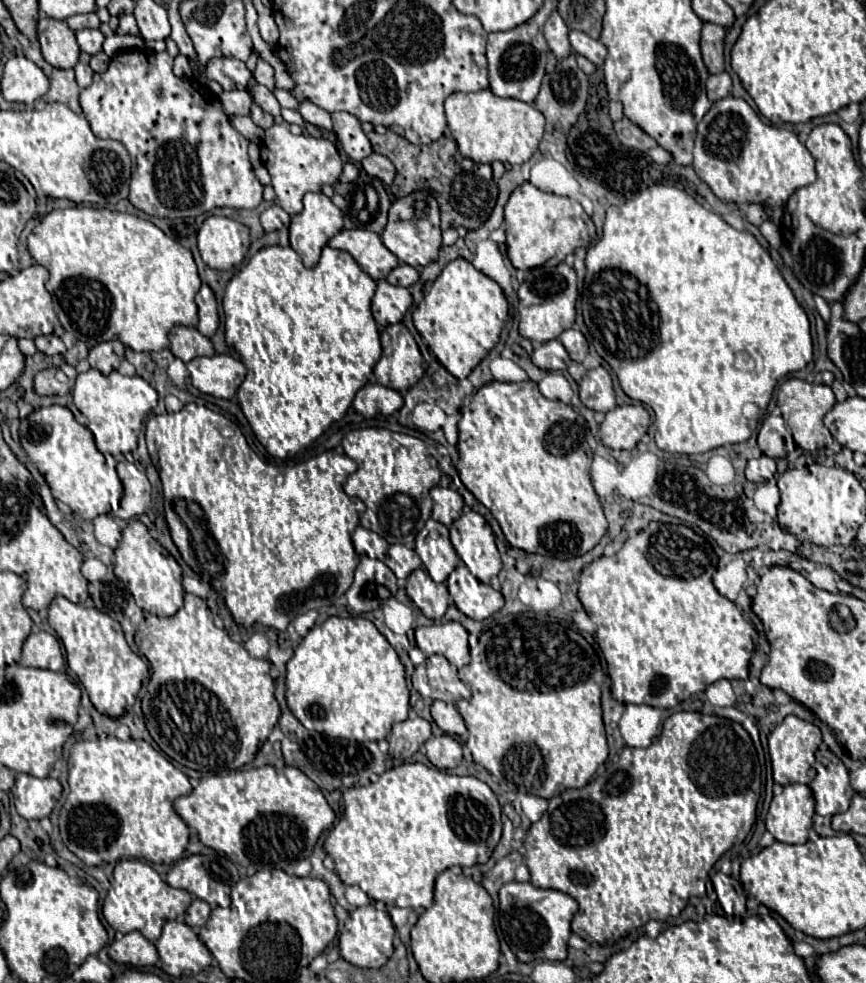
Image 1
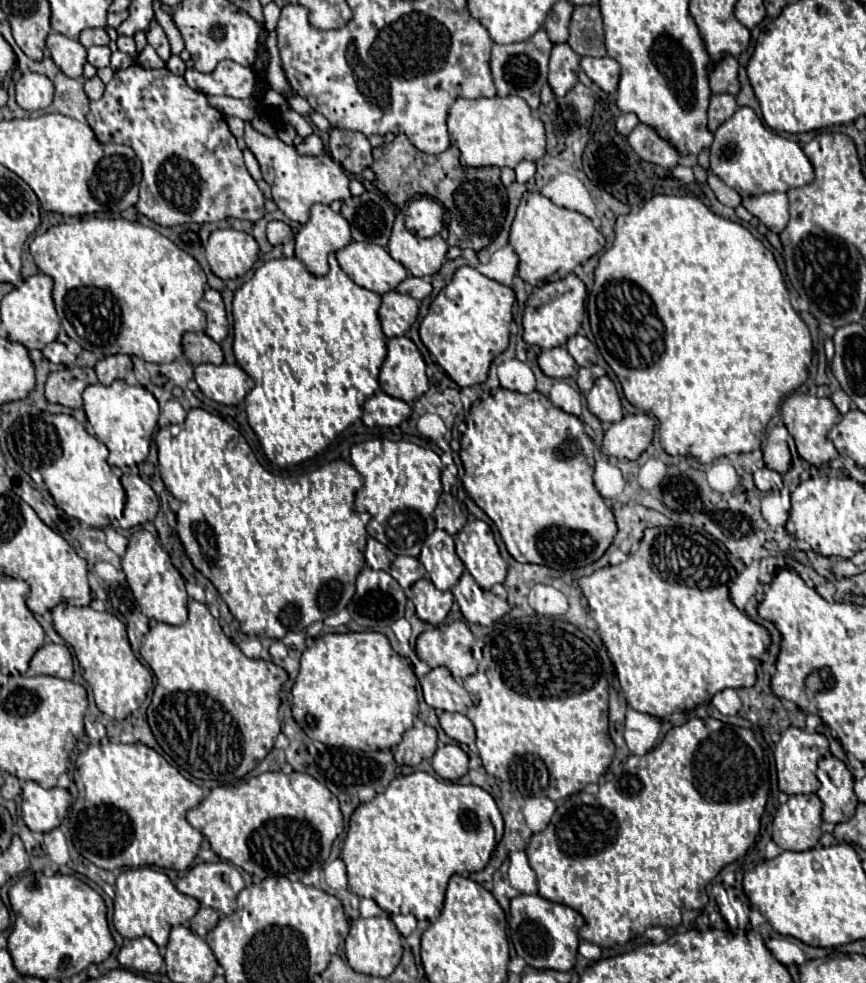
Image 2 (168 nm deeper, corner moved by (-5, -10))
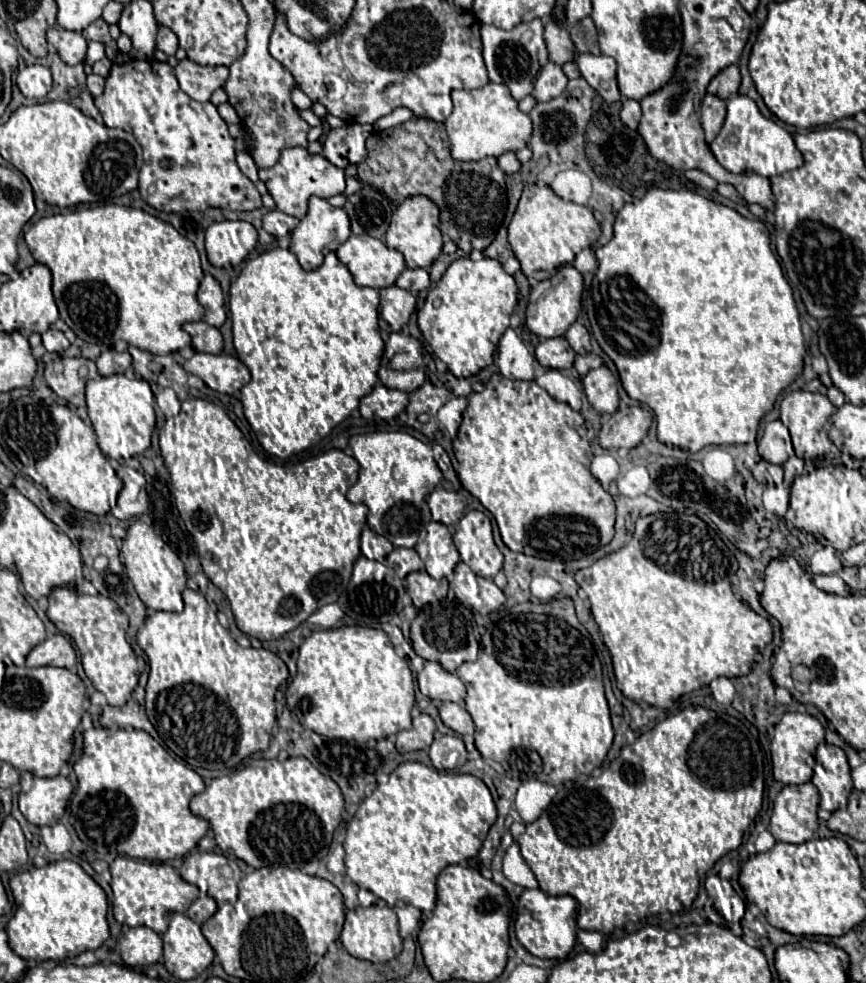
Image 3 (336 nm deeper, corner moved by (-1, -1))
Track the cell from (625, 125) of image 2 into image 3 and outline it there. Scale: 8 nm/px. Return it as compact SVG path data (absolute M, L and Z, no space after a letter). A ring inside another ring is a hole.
M622 100L622 112L620 112L620 118L622 122L628 126L628 128L636 128L640 118L642 118L642 108L640 108L640 102L638 100Z

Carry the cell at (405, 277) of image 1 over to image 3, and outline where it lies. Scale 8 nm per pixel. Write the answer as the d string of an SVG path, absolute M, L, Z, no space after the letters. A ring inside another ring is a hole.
M406 268L400 274L396 286L402 286L404 290L410 290L412 294L418 294L418 292L422 292L430 286L430 278L428 278L428 272L424 268L414 268L414 270Z

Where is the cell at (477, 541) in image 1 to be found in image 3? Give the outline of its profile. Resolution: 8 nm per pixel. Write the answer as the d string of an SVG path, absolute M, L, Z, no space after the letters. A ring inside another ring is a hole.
M470 510L454 526L454 544L462 562L472 568L476 576L494 578L502 568L502 554L492 538L490 518L480 510Z

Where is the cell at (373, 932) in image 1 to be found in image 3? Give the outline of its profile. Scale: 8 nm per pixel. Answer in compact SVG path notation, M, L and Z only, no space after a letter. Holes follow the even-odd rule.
M368 906L368 908L354 908L346 912L344 930L340 933L340 941L344 948L362 960L368 962L388 962L402 952L402 938L398 934L398 918L396 912L388 906Z

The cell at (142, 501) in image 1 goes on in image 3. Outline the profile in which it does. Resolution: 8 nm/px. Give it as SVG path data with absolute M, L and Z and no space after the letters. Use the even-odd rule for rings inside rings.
M120 466L116 470L116 474L122 478L124 488L118 494L118 508L126 514L126 516L138 516L142 512L150 510L150 499L146 494L146 480L140 472L128 468L128 466Z

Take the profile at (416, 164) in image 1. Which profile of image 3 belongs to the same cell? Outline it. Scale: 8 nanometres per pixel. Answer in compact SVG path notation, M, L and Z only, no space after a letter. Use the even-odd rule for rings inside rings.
M412 118L390 130L374 130L368 140L368 158L358 164L358 178L380 188L396 206L410 196L426 196L440 208L440 224L460 250L484 250L492 244L506 214L504 172L494 158L458 162L450 156L444 124Z

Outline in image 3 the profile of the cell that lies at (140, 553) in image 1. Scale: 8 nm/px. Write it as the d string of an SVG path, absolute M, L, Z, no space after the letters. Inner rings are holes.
M136 520L128 528L128 536L124 538L122 544L122 554L124 554L124 566L126 574L132 580L140 600L152 608L152 610L164 610L164 612L182 612L184 602L182 602L182 592L186 588L186 572L182 560L170 550L170 546L154 534L154 530Z

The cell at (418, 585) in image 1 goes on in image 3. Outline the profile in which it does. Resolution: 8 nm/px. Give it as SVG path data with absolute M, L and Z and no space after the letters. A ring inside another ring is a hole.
M424 570L410 572L404 579L404 587L410 594L416 608L422 608L424 604L432 604L436 600L442 600L442 598L446 598L448 593L448 582L444 578L434 580Z

